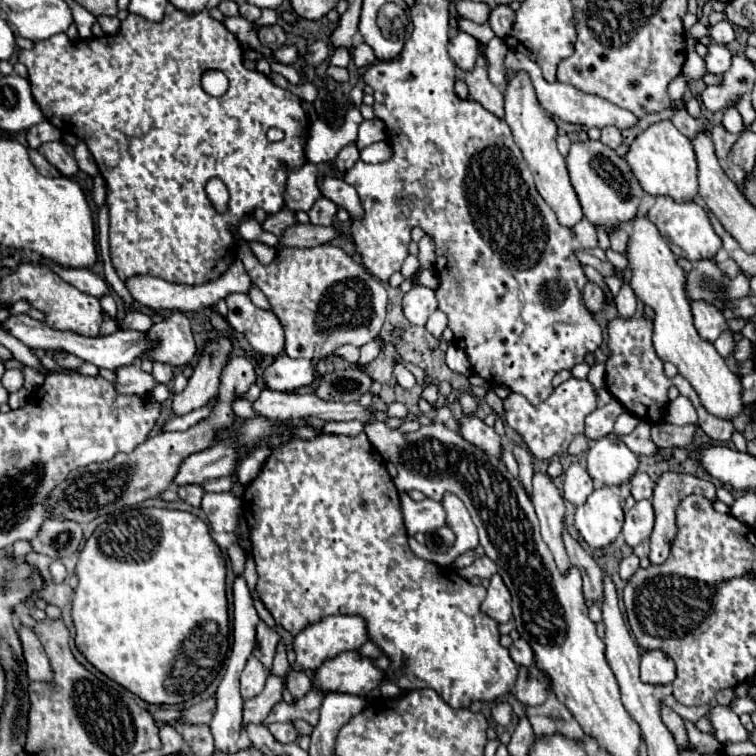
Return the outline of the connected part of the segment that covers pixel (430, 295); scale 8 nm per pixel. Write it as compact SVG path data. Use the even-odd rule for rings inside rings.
M413 286L405 296L403 296L403 314L411 324L423 326L429 318L431 312L437 310L437 300L435 292L425 288L425 286Z

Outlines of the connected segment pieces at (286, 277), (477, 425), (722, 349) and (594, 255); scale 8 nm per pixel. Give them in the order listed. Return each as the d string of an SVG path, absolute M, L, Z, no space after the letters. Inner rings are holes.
M245 246L241 248L241 262L247 268L251 280L263 290L267 296L271 310L277 314L279 322L285 330L285 354L291 358L325 358L335 348L343 344L363 346L373 340L383 322L385 322L385 306L387 292L381 282L371 276L361 264L355 264L351 256L347 256L341 248L335 246L315 246L315 248L281 248L271 264L263 266Z
M465 414L459 420L459 434L465 440L469 440L471 444L475 444L477 448L485 450L487 454L501 456L501 438L495 434L495 430L491 426L487 426L475 414Z
M725 330L717 340L715 340L715 350L723 356L723 358L727 358L731 352L733 352L733 346L735 346L735 342L733 342L733 338L731 338L731 330Z
M601 248L579 250L579 252L575 252L575 256L579 256L579 262L581 262L581 264L593 266L599 274L603 274L603 276L613 276L613 266L609 264L609 260L605 258L605 252L603 252Z

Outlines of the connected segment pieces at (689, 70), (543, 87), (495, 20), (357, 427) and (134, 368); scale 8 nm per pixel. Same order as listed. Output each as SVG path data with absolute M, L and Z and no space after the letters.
M689 52L689 54L687 54L687 60L685 60L685 64L683 64L683 72L685 72L687 78L691 78L691 80L703 78L703 74L707 72L705 60L703 60L697 52Z
M509 50L507 56L505 56L505 78L511 80L517 76L517 72L527 72L529 78L531 78L531 84L537 92L537 100L539 104L551 112L551 114L557 114L559 118L563 118L565 122L569 124L583 124L587 128L603 128L603 126L615 126L619 130L623 128L629 128L637 122L637 118L629 112L629 110L623 110L599 96L591 96L591 94L585 94L585 92L579 92L577 88L571 88L571 84L563 84L563 82L555 82L555 84L549 84L543 74L541 74L541 68L539 64L535 64L533 60L529 60L527 56L523 56L521 52L513 52Z
M505 4L495 6L495 8L491 10L491 14L489 14L489 26L493 28L493 32L495 32L499 38L503 38L503 36L511 30L513 22L515 22L515 12L513 12L509 6L505 6Z
M325 422L321 426L321 430L325 434L347 434L347 436L355 436L355 434L363 432L363 424L361 422Z
M129 364L115 370L115 390L119 394L147 394L155 388L155 378L147 372L143 372L137 364Z

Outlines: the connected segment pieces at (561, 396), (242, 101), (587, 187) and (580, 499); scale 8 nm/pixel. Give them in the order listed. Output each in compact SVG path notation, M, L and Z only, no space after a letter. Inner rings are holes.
M569 378L567 382L559 384L553 390L553 394L539 406L531 406L525 396L511 392L505 398L505 422L523 436L523 440L533 456L537 456L539 460L549 460L553 456L563 454L567 450L569 442L573 440L573 436L583 434L583 430L585 430L583 420L595 408L597 408L597 392L595 392L593 384L589 380Z
M167 8L165 16L161 22L151 22L143 16L135 16L129 14L123 22L117 34L107 34L101 38L89 38L89 40L71 40L65 32L55 34L47 40L39 40L33 44L31 50L19 50L19 62L25 64L27 72L29 72L29 84L31 84L31 92L35 102L39 104L39 108L43 110L45 118L55 124L61 132L67 134L75 134L79 140L83 140L101 172L101 176L105 178L105 186L107 186L107 206L109 206L109 246L111 246L111 262L113 268L117 272L117 276L121 280L127 280L129 276L135 274L149 274L155 278L163 278L167 282L177 282L177 284L203 284L209 280L215 280L217 276L221 276L225 272L225 268L235 260L235 244L233 238L229 234L229 224L237 226L239 220L247 214L251 214L257 206L265 208L265 212L275 214L281 210L283 206L283 192L285 192L285 180L287 180L287 172L283 164L289 166L301 166L305 162L305 144L309 138L309 118L301 108L299 98L289 92L283 90L279 86L275 86L267 76L263 76L257 70L247 70L243 66L243 48L239 44L239 40L217 20L213 20L209 16L207 10L193 14L193 16L185 16L183 12L175 10L175 8ZM207 70L221 70L227 78L229 78L229 88L223 96L213 98L209 96L203 88L201 88L201 76ZM275 126L281 128L285 132L285 138L281 142L269 142L265 138L267 130ZM209 178L219 178L225 182L225 186L229 188L229 210L221 216L215 212L215 208L211 206L211 202L205 196L205 182Z
M599 140L571 142L565 162L571 184L583 206L583 214L591 224L603 224L607 226L607 230L611 230L621 222L629 222L639 212L643 190L637 178L633 176L631 168L627 166L627 162L621 156L617 156L615 150L607 148Z
M575 462L567 468L565 472L565 482L563 482L563 496L575 506L585 504L587 496L593 492L593 480L587 474L585 466Z

